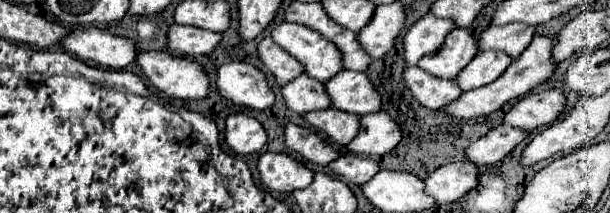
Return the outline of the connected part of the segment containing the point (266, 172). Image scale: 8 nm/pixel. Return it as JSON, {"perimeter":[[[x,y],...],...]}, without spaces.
{"perimeter":[[[263,153],[259,157],[259,173],[265,189],[291,193],[313,181],[313,171],[287,153]]]}

